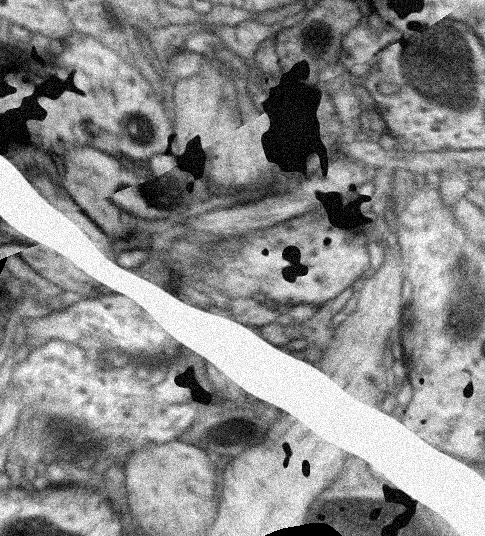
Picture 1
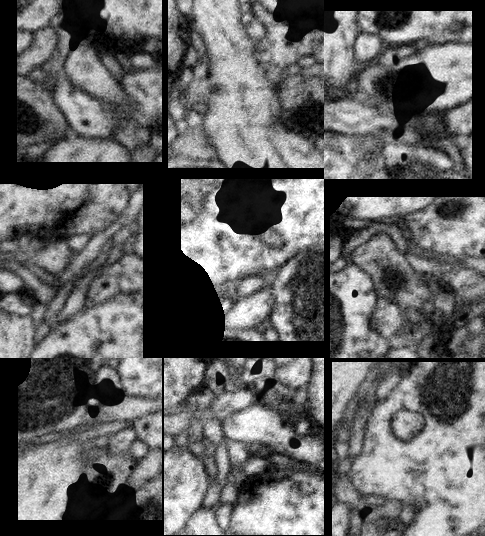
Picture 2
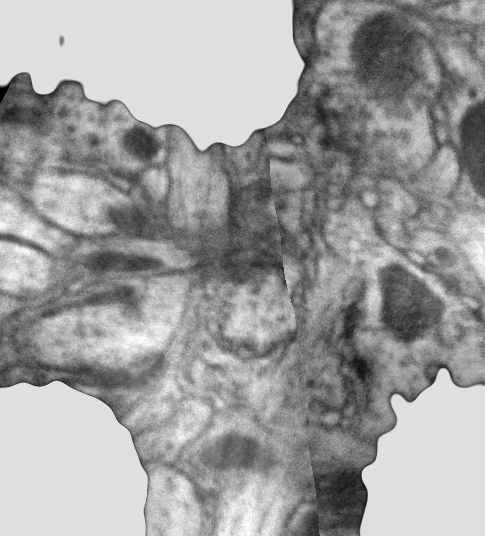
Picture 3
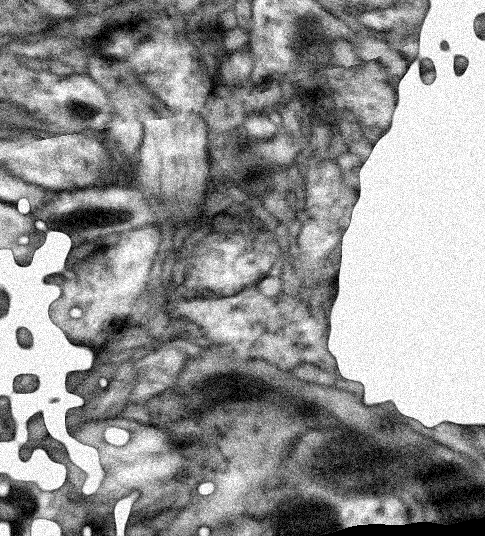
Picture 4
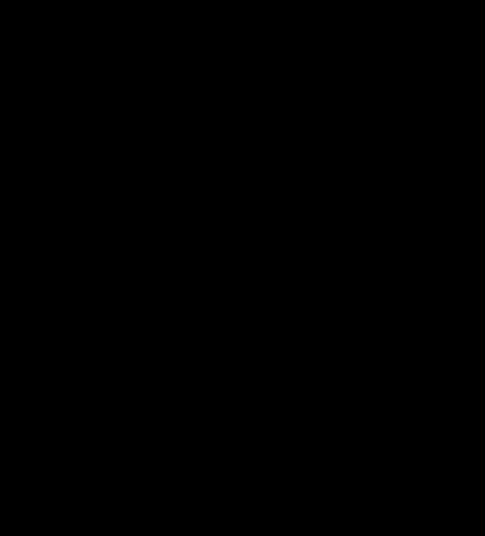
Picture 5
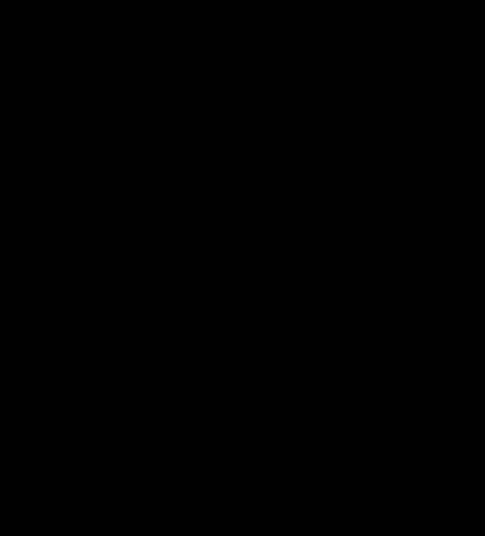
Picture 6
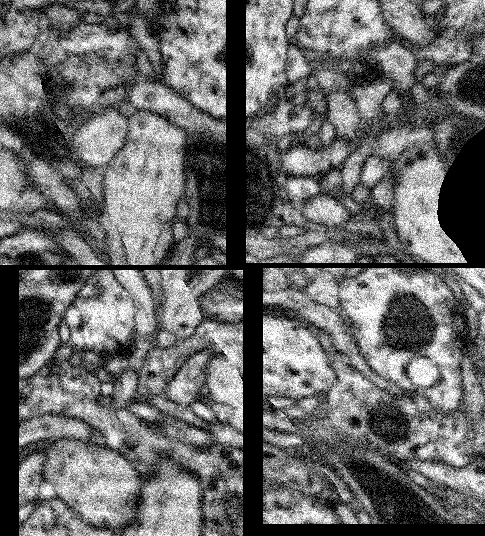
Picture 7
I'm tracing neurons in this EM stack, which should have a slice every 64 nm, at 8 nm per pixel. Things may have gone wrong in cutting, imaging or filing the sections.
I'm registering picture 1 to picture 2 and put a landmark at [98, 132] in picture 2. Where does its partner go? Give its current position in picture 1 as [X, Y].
[160, 436]

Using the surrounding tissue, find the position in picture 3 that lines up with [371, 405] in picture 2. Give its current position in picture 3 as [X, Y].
[482, 316]

